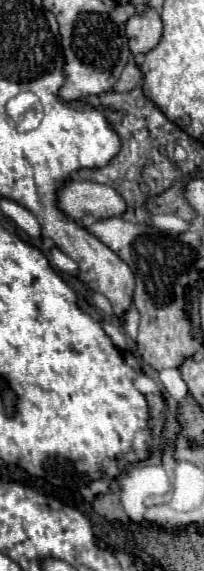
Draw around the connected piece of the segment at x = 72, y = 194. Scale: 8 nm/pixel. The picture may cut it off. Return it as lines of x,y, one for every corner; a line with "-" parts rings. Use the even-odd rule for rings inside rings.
66,180
66,184
58,190
58,208
74,222
80,222
84,216
106,220
120,216
126,210
126,202
110,186
104,188
104,184
88,180

